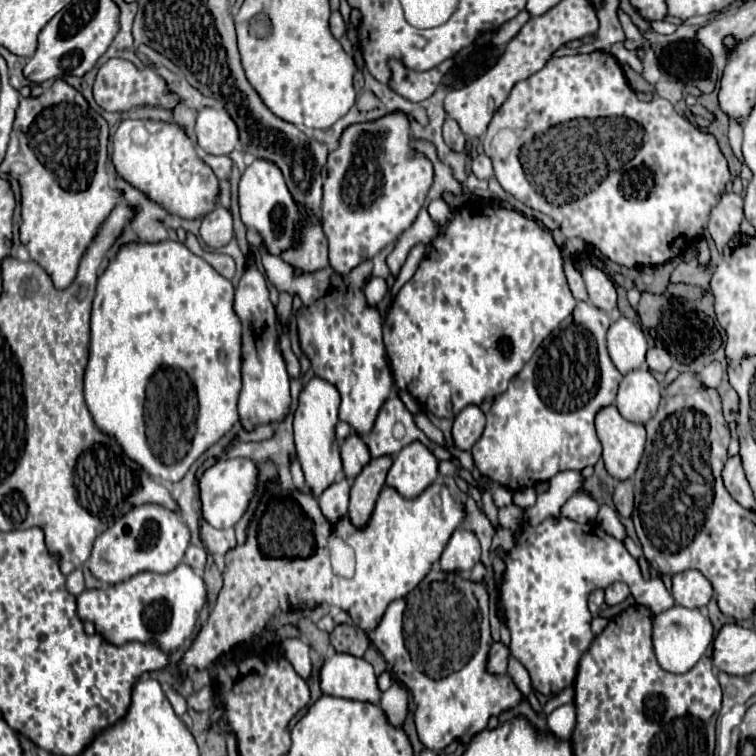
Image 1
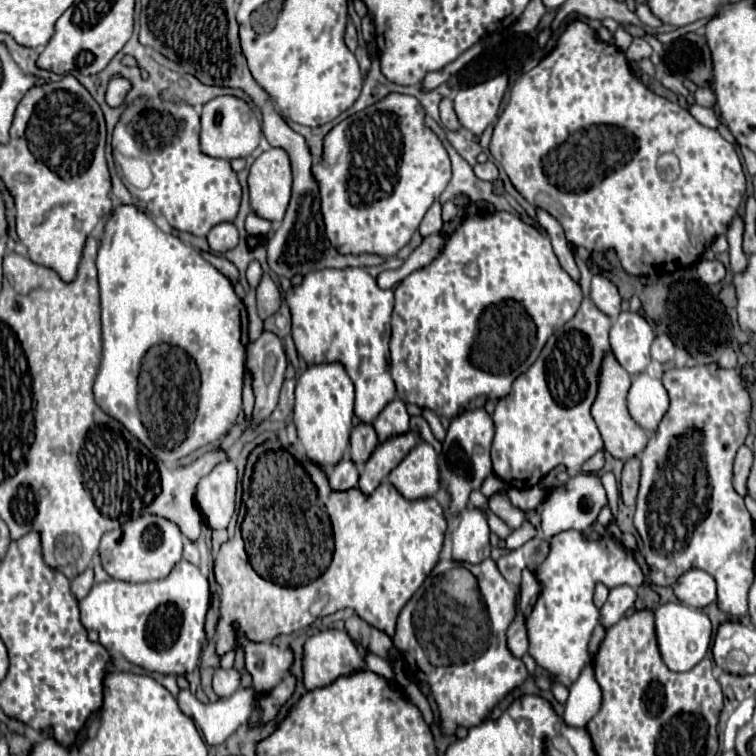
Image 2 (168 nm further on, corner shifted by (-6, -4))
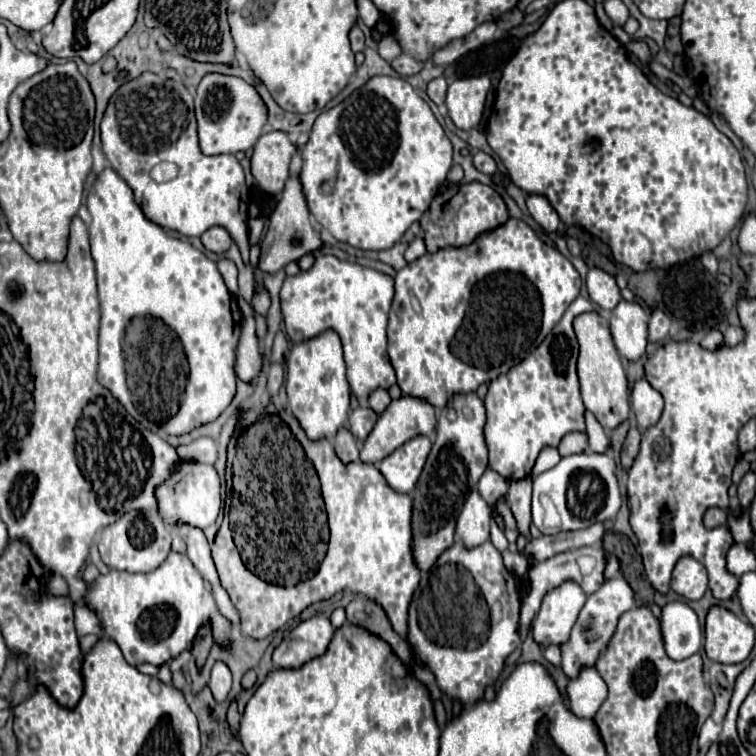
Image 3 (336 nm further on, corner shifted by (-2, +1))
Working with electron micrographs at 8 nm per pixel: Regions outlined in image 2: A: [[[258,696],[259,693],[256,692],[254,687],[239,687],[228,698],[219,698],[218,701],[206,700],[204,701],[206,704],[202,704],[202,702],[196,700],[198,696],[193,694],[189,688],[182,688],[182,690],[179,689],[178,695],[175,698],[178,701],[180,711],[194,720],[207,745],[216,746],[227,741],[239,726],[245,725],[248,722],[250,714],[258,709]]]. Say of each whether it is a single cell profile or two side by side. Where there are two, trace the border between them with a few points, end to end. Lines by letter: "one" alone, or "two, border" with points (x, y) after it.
A: one

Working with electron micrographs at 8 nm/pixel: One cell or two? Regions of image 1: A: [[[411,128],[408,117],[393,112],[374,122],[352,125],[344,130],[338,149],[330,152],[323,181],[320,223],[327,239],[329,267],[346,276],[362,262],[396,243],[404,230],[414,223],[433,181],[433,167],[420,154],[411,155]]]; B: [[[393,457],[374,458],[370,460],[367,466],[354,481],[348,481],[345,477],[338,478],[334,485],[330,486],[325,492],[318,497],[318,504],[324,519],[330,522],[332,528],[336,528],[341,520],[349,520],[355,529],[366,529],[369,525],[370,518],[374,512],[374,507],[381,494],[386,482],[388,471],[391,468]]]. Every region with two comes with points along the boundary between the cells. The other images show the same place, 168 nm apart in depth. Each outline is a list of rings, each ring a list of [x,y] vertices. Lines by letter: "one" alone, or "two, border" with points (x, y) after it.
A: one
B: two, border (350, 482), (348, 500), (347, 518)

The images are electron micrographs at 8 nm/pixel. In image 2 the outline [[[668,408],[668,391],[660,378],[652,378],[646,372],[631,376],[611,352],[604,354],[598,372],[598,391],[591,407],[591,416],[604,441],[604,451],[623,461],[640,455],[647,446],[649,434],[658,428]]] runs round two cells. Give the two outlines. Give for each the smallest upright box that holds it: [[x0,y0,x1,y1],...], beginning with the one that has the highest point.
[[591,352,649,460],[627,372,668,435]]

